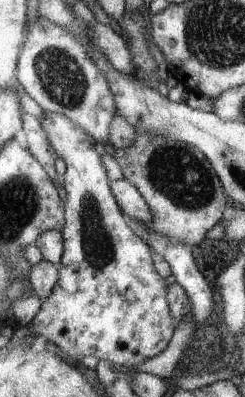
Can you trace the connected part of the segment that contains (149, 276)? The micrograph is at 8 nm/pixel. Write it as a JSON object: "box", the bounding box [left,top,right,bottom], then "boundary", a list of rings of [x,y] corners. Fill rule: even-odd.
{"box":[28,112,177,370],"boundary":[[[45,112],[38,120],[54,153],[66,162],[66,174],[60,178],[66,197],[65,223],[60,230],[65,239],[65,250],[59,265],[58,282],[42,303],[36,317],[28,324],[30,336],[44,336],[49,347],[60,347],[74,358],[96,356],[100,361],[106,360],[132,370],[132,367],[162,353],[171,341],[177,322],[167,297],[169,286],[154,268],[158,258],[152,248],[136,234],[134,228],[128,226],[130,218],[124,216],[117,198],[110,192],[110,180],[98,156],[100,147],[93,144],[93,139],[81,127],[60,114]]]}

